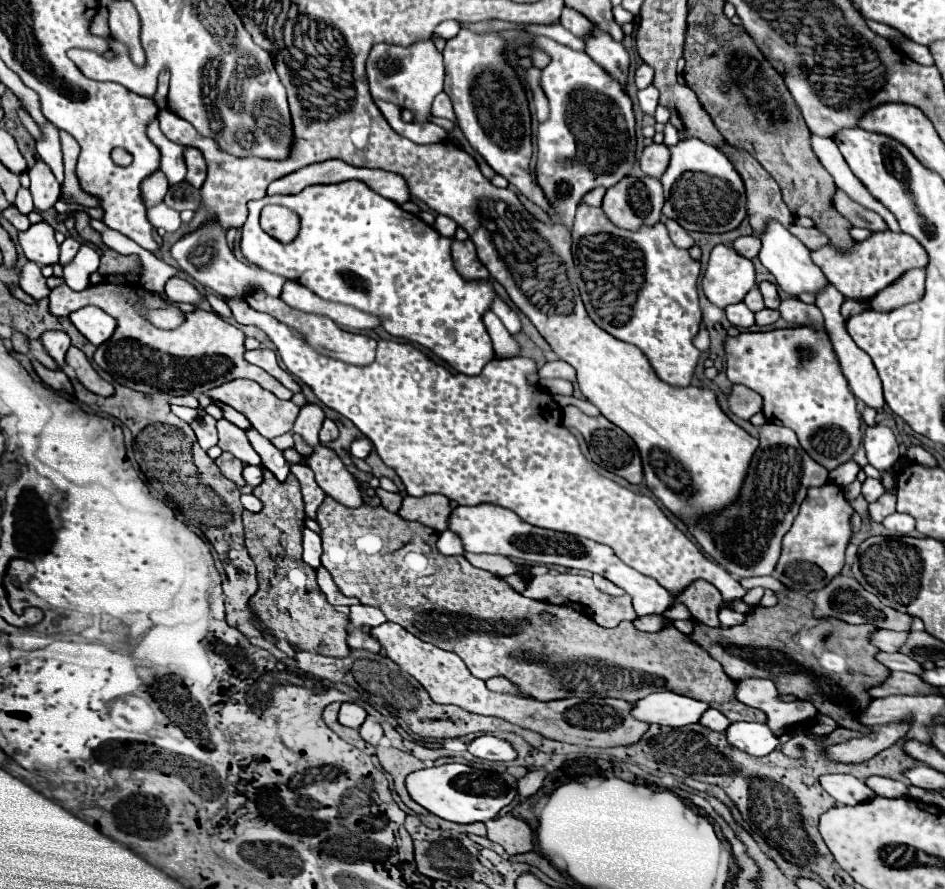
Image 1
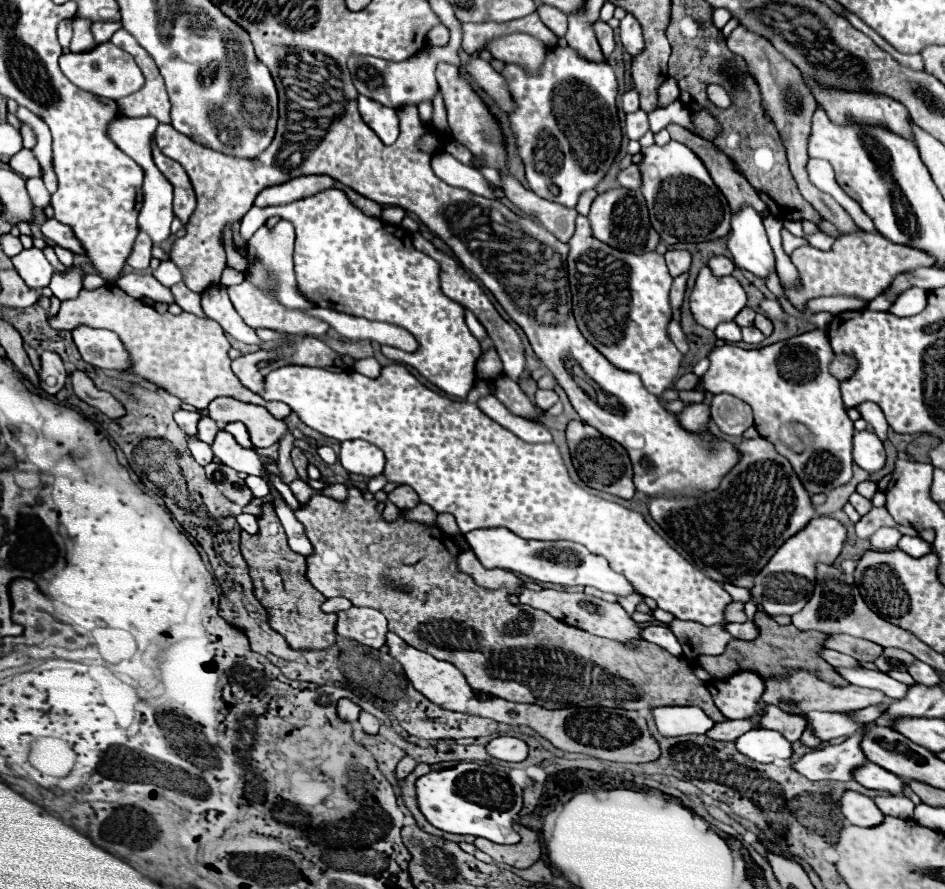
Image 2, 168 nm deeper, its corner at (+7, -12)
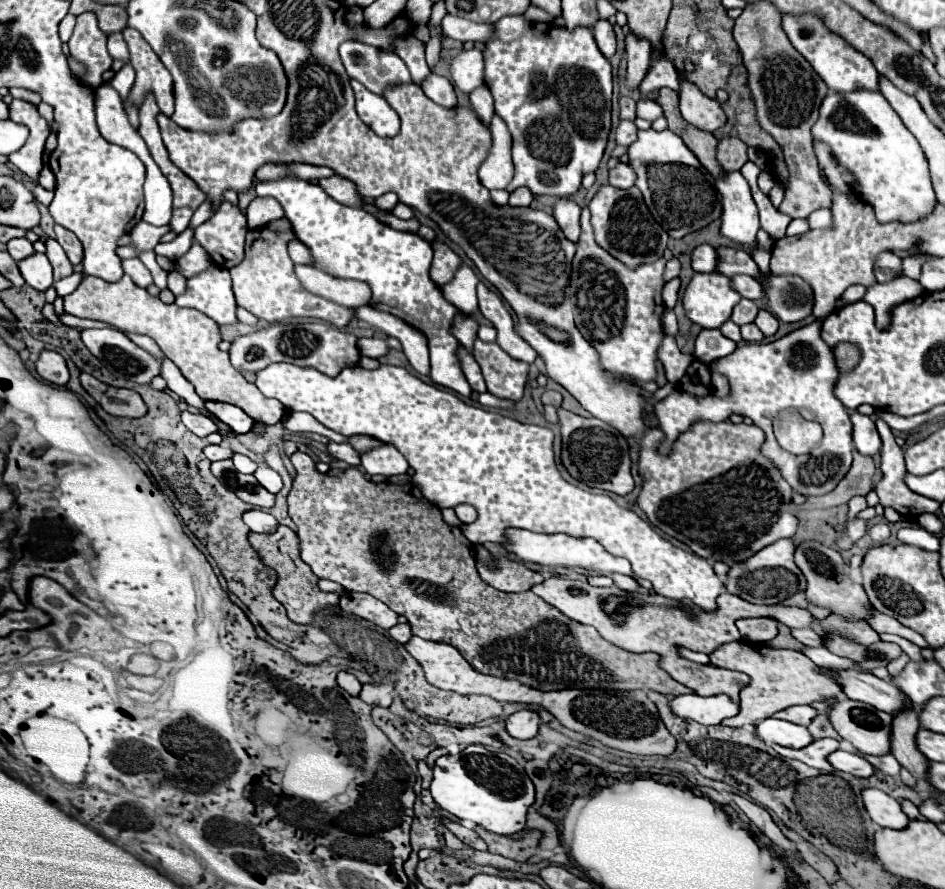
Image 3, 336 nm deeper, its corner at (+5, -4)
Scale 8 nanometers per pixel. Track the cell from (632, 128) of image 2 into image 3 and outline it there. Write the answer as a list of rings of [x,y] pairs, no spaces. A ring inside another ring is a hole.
[[[622,120],[620,126],[616,128],[616,144],[618,146],[630,146],[636,140],[636,124],[630,120]]]

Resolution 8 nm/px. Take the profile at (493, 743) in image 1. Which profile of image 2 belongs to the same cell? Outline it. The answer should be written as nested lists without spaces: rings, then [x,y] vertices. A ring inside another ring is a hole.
[[[498,736],[486,744],[486,752],[504,762],[522,762],[528,756],[528,746],[514,736]]]

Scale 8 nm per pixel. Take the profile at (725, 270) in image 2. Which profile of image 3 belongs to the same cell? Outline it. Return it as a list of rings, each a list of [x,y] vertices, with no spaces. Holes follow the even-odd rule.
[[[700,244],[692,252],[692,268],[694,272],[712,272],[716,268],[718,254],[716,248],[710,244]]]

